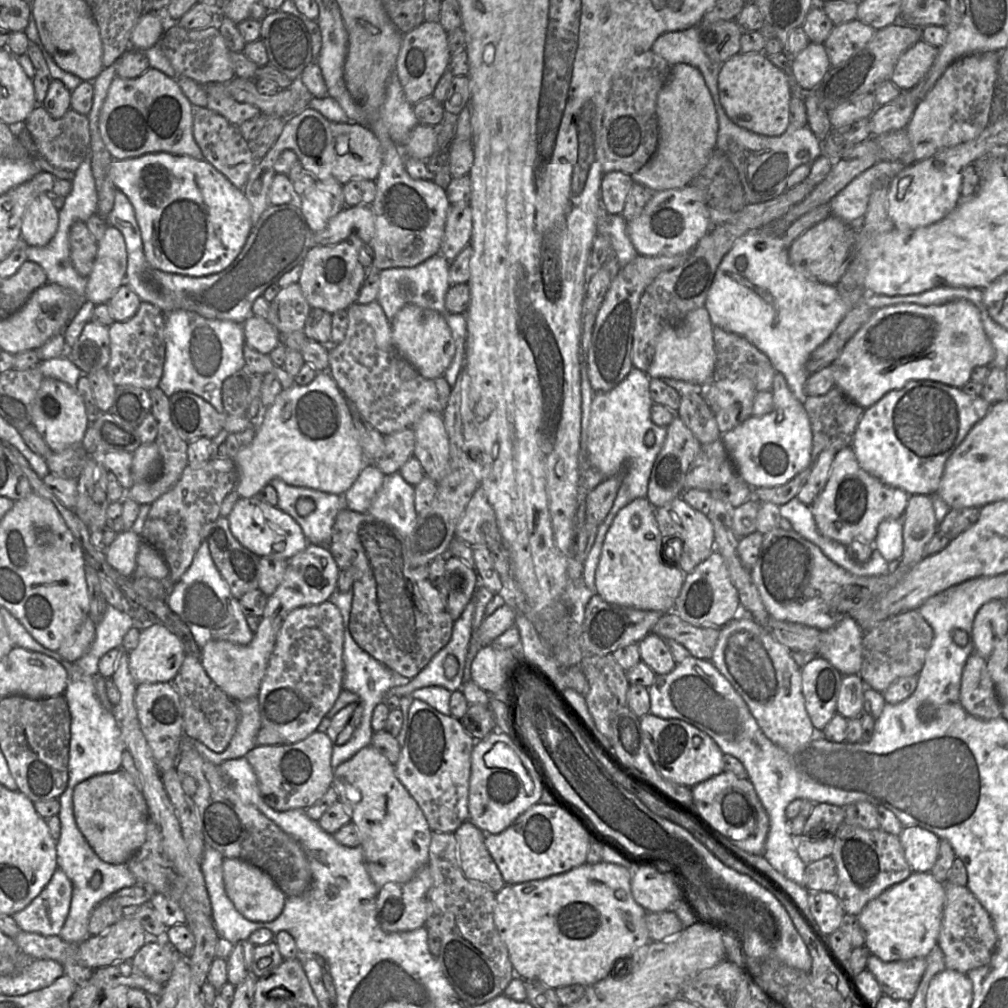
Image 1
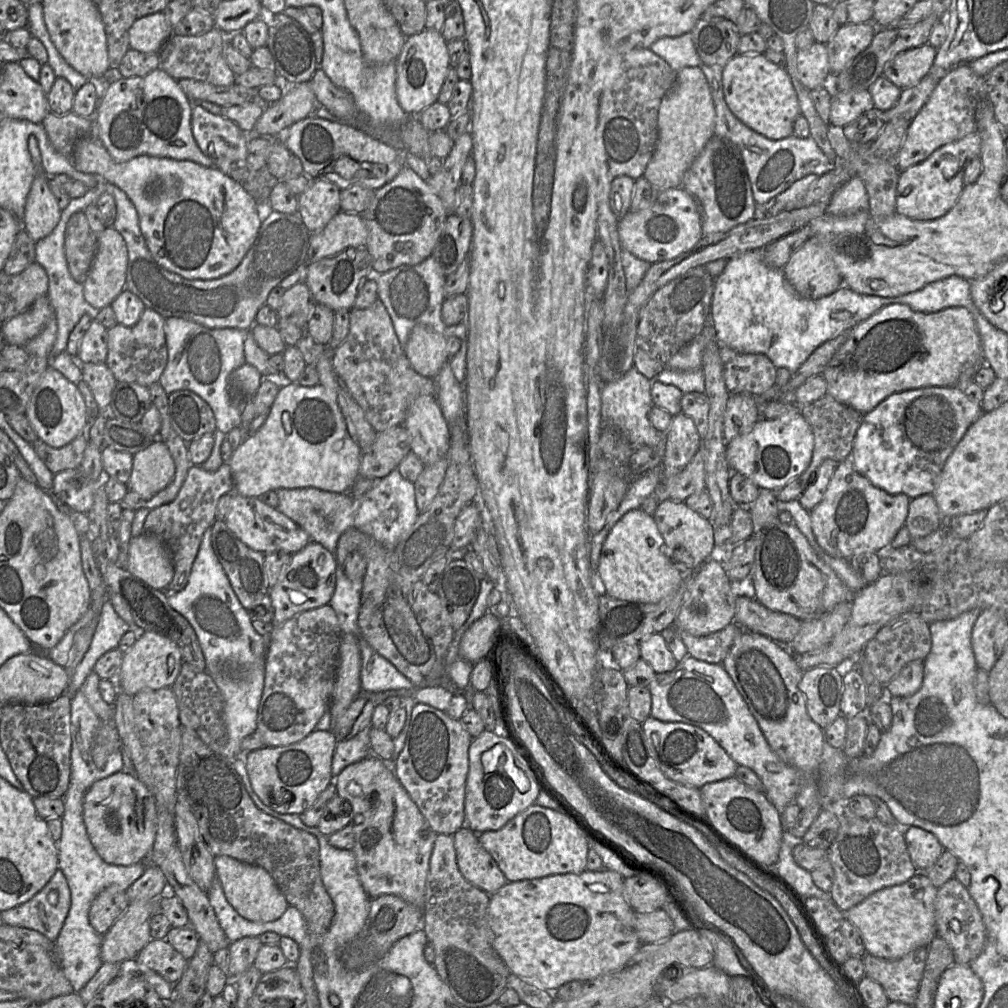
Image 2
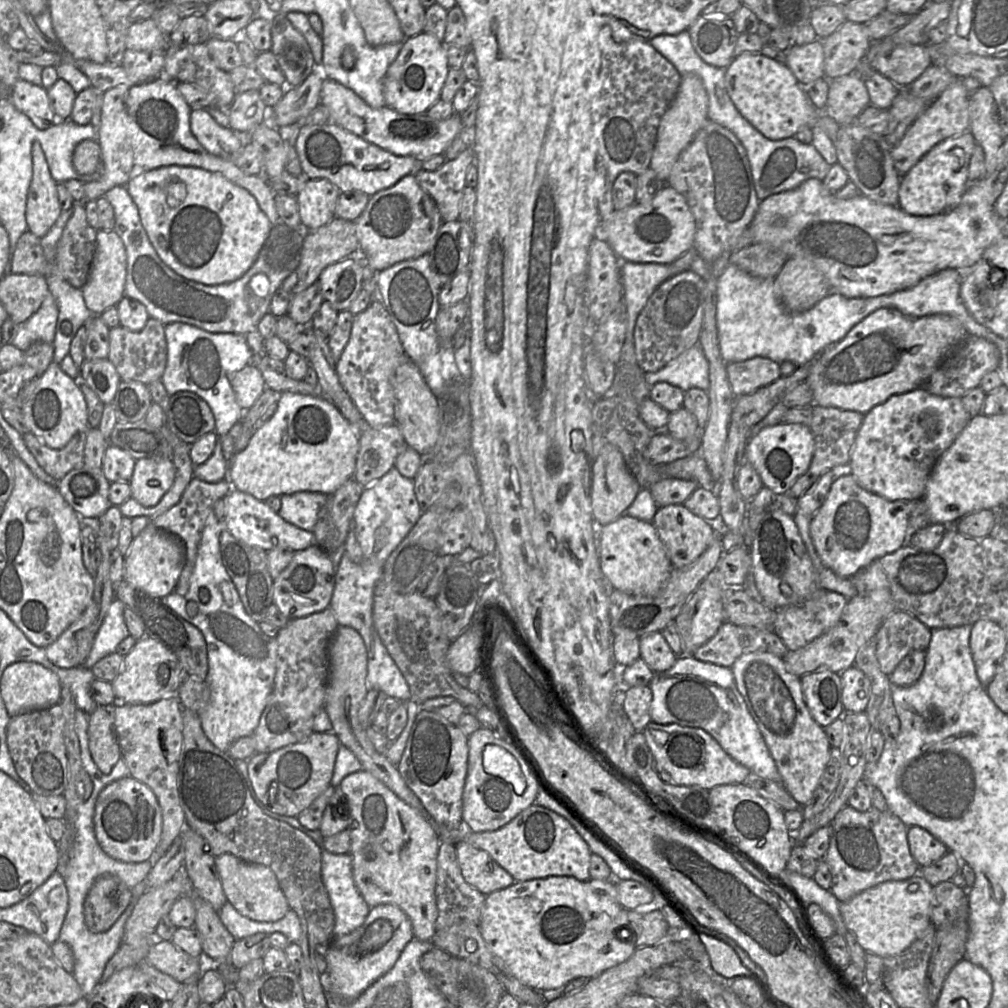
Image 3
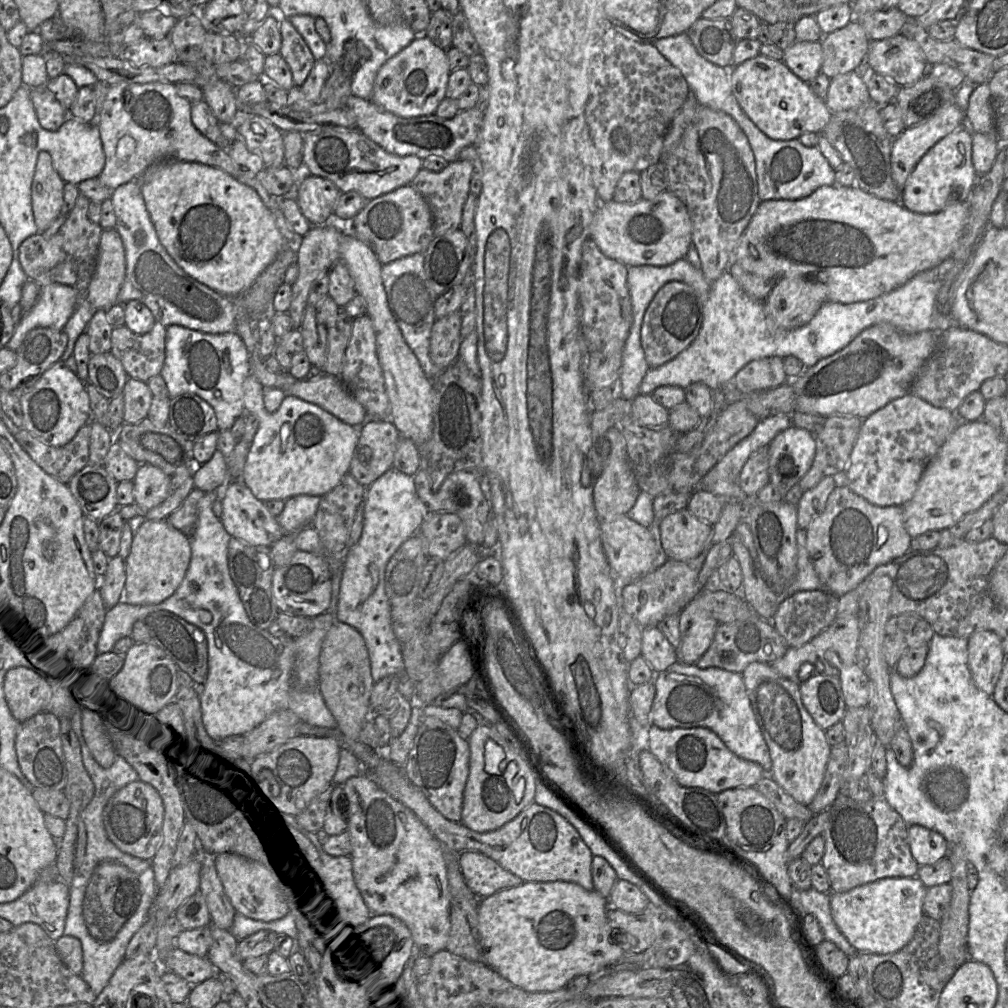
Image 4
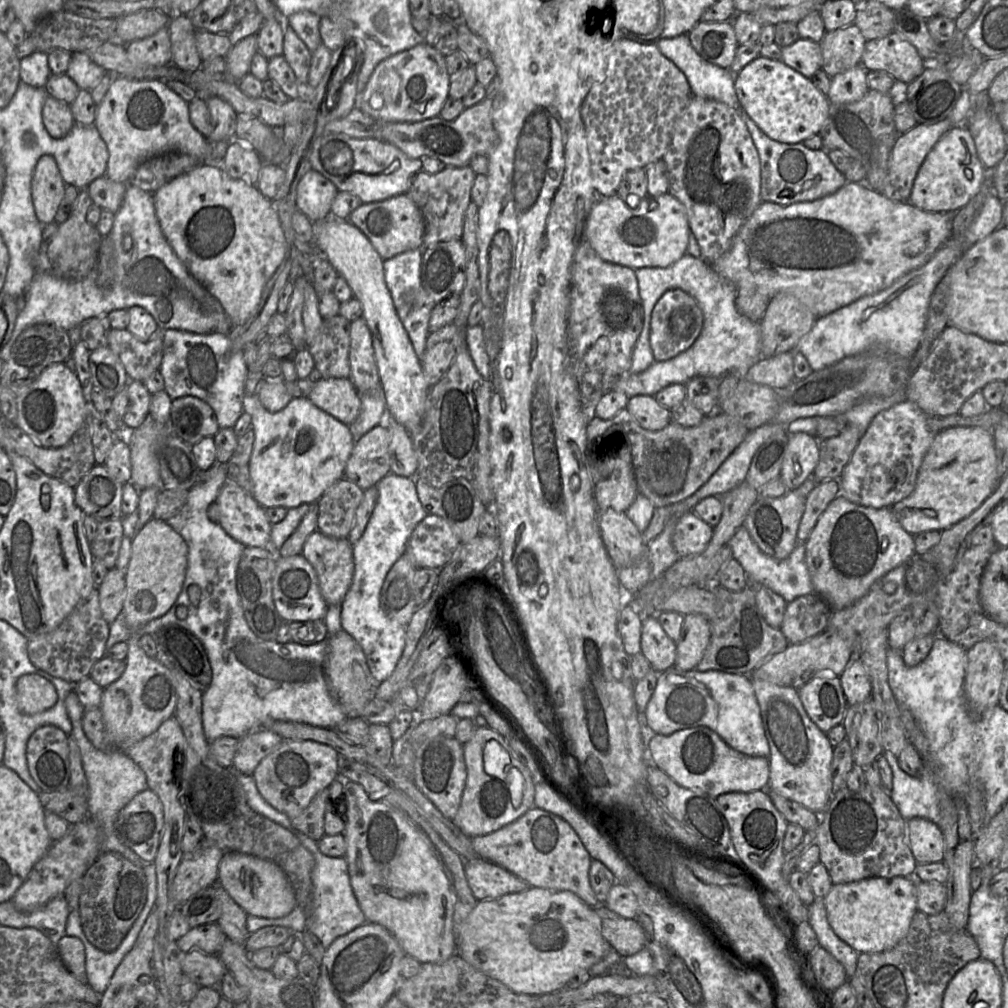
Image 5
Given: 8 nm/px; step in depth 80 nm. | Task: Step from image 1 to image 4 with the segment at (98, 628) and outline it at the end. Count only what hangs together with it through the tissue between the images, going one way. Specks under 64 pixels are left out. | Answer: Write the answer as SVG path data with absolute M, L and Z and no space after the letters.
M122 600L107 609L97 642L96 654L112 651L119 639L131 636L133 624L136 621L143 620L149 612L157 609L159 609L159 604L132 605Z

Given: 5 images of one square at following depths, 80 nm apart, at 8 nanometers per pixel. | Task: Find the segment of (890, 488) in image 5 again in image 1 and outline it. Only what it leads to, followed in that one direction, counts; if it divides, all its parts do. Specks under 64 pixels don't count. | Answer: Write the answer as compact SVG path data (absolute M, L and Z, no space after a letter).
M930 380L910 381L864 410L854 433L852 448L860 466L885 484L901 488L909 495L933 495L939 488L946 461L990 407L982 396L969 395L962 388Z

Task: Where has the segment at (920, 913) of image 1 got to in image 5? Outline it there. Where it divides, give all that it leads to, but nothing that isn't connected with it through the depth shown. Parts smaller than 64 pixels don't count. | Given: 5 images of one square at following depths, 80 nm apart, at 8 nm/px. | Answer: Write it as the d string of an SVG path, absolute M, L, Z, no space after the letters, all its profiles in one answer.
M871 877L833 884L824 897L827 920L835 934L858 953L884 952L907 934L917 912L916 880L912 877Z

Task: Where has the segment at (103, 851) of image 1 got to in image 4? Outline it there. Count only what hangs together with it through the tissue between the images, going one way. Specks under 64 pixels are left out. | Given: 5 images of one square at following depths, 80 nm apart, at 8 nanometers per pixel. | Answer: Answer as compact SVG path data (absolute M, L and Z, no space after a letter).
M140 780L118 790L103 810L103 823L109 840L122 852L152 860L162 840L163 803L158 792Z

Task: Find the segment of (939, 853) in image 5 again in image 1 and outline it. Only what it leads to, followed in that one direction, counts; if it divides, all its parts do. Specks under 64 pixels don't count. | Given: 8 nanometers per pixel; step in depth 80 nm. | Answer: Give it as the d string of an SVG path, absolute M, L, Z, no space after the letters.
M918 826L903 828L899 838L912 872L930 873L938 858L940 838Z

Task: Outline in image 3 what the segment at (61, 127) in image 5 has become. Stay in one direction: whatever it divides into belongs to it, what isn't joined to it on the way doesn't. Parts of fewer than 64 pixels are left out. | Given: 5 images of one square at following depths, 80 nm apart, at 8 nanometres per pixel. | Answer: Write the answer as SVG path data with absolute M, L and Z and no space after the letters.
M18 79L12 87L8 99L39 129L48 129L59 122L51 108L48 91L41 85Z

